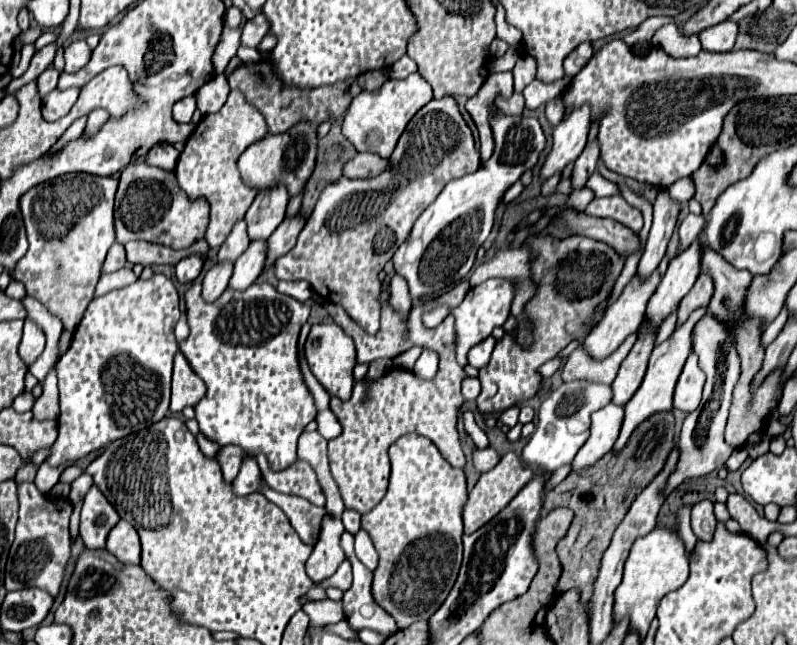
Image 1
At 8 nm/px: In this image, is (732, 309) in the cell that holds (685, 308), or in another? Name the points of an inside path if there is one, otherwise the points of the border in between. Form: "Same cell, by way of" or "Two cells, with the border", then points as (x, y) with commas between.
Two cells, with the border (701, 273), (708, 273), (712, 277), (714, 285), (714, 293), (707, 307)

